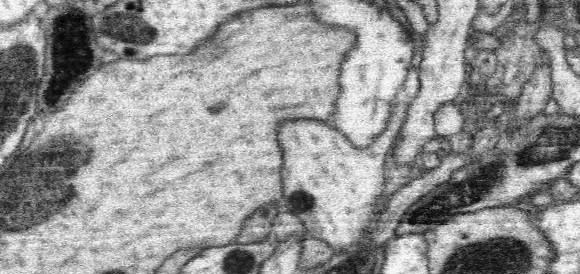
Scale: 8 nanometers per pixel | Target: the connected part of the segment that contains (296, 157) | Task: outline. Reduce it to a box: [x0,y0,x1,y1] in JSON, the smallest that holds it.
[279,98,412,253]

